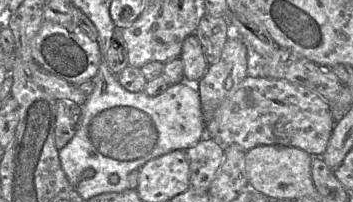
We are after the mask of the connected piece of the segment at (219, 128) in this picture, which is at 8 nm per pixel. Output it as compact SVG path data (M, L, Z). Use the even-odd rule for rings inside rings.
M248 75L230 91L212 119L206 123L205 136L223 147L236 144L247 151L259 145L281 145L296 147L311 156L321 157L327 148L335 123L336 118L331 106L317 93L287 80Z

